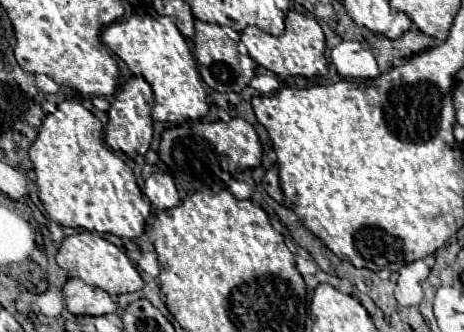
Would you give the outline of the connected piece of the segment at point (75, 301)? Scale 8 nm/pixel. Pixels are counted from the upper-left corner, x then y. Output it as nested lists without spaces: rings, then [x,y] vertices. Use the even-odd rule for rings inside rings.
[[[69,279],[63,287],[67,309],[77,315],[107,315],[117,311],[111,295],[99,287],[91,287],[81,279]]]

